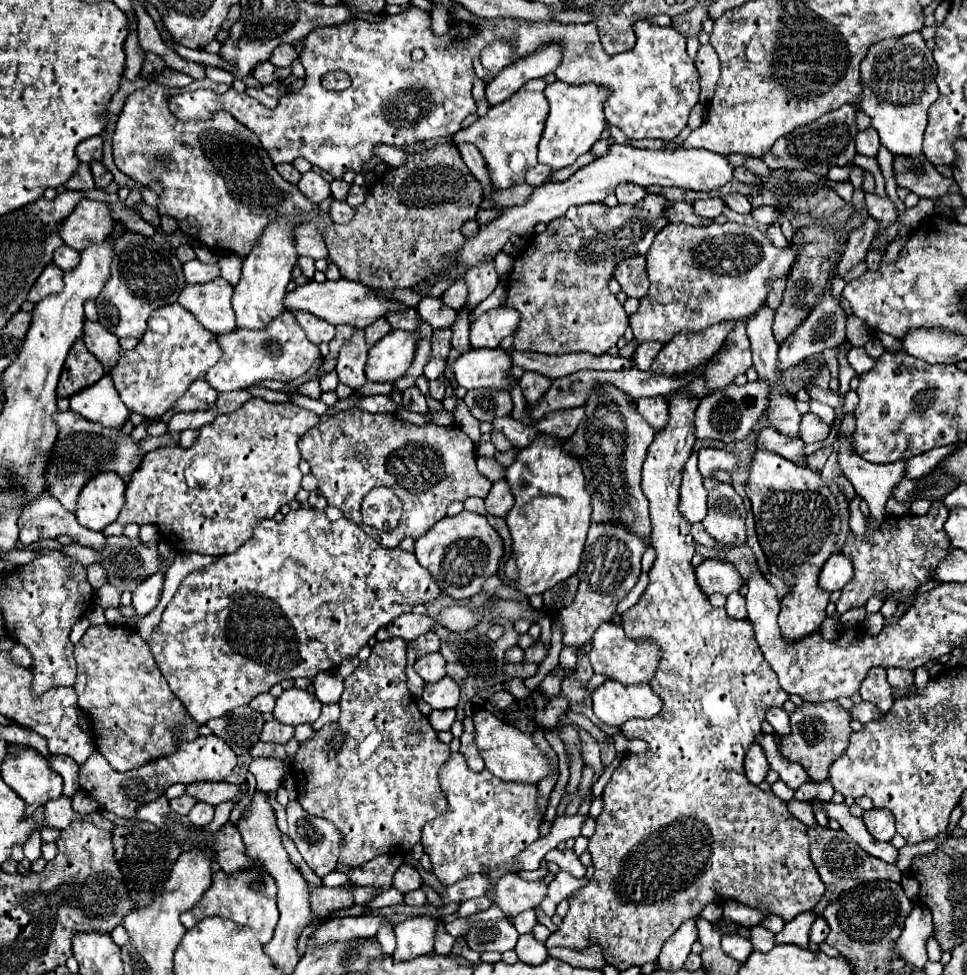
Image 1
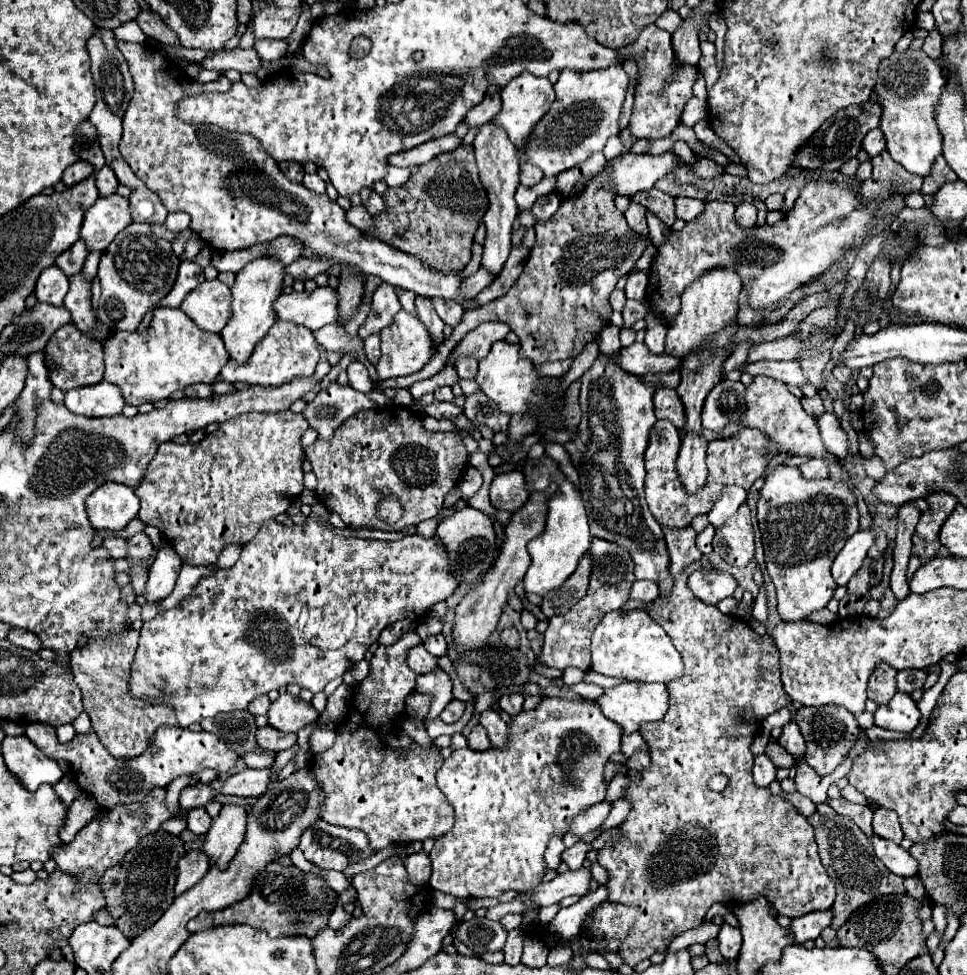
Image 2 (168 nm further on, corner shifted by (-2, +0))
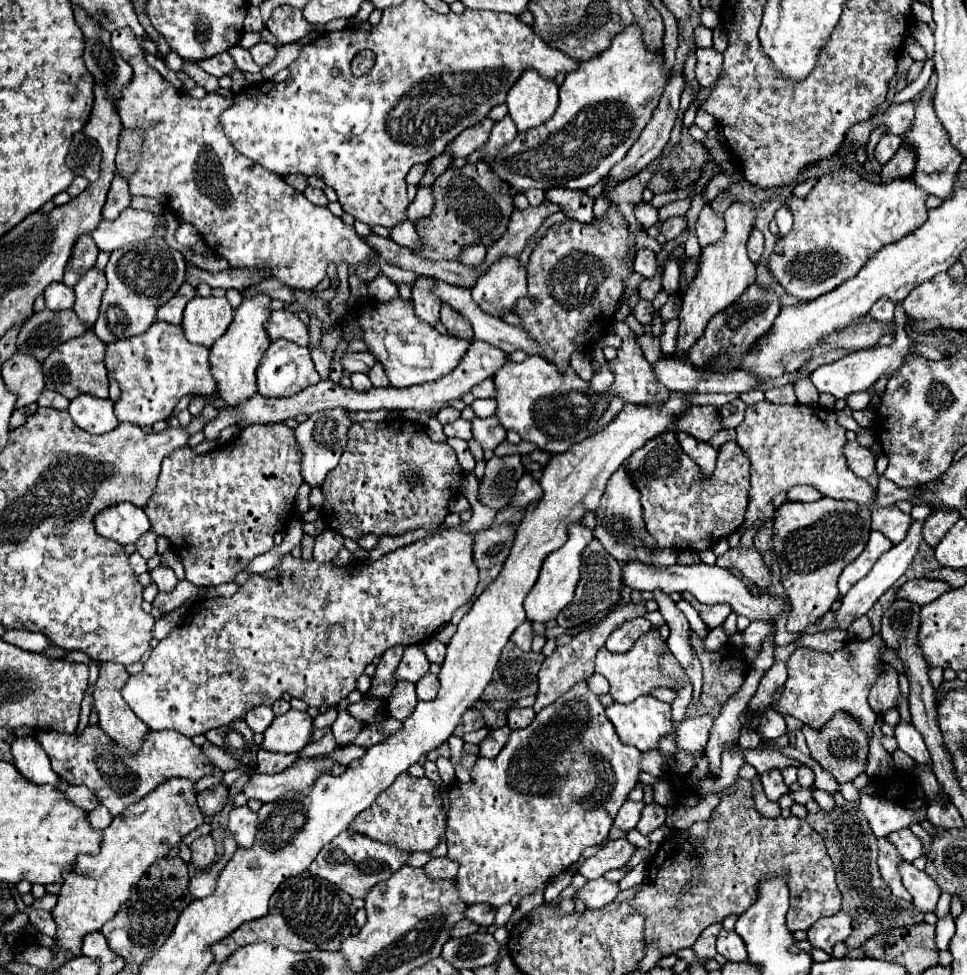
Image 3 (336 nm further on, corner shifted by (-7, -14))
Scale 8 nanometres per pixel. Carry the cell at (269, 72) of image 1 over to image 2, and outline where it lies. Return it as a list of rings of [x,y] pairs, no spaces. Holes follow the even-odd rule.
[[[254,48],[250,50],[220,50],[220,52],[214,52],[210,58],[206,58],[202,62],[204,68],[208,70],[238,70],[238,72],[250,72],[250,74],[256,74],[260,68],[262,68],[262,62],[260,62],[260,56]]]

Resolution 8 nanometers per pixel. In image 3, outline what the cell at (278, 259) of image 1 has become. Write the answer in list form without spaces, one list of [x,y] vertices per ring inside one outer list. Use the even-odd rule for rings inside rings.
[[[259,294],[259,298],[251,298],[251,302],[243,300],[243,304],[235,310],[231,326],[211,348],[211,376],[217,384],[217,396],[225,402],[225,406],[237,406],[257,394],[255,370],[263,358],[263,352],[269,348],[269,338],[263,330],[263,322],[267,322],[271,314],[269,302],[271,300],[263,298],[263,294]]]

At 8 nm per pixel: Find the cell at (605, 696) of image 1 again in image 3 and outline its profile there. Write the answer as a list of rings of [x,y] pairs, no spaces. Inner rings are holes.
[[[641,696],[631,704],[613,704],[605,708],[619,738],[641,752],[659,748],[659,740],[673,732],[671,704],[653,696]]]

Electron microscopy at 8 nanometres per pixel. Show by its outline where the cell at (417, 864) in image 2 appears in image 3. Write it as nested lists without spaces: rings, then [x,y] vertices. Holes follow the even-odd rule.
[[[447,856],[431,858],[425,864],[425,872],[429,878],[455,878],[457,870],[459,870],[459,864]]]

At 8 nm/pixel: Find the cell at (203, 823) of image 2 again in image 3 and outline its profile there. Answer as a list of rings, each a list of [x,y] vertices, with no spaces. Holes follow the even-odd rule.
[[[209,834],[193,840],[193,844],[189,848],[191,848],[191,864],[195,866],[195,870],[207,870],[209,864],[213,864],[215,846],[213,846],[213,838]]]

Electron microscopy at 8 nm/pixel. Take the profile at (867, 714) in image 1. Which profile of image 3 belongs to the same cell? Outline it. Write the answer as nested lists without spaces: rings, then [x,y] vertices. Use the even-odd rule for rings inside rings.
[[[897,724],[895,726],[895,738],[899,742],[899,748],[907,756],[911,756],[919,766],[933,766],[929,750],[923,742],[923,736],[911,724]]]

